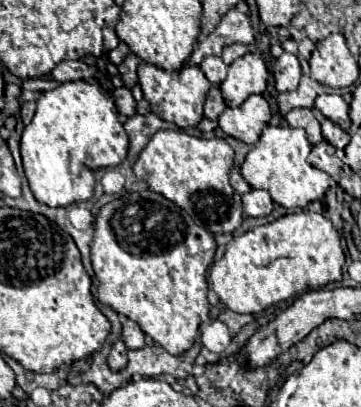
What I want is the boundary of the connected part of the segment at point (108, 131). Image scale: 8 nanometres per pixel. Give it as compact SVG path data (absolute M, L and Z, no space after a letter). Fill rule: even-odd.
M68 81L38 99L36 115L22 133L20 153L34 197L48 207L66 207L94 195L92 169L116 167L126 159L128 135L118 119L114 99L98 83ZM77 164L84 167L70 169Z

